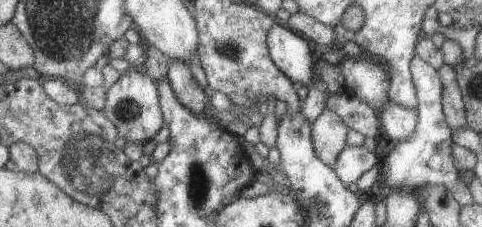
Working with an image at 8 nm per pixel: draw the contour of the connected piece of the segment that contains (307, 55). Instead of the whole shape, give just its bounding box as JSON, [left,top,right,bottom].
[267,21,317,87]

